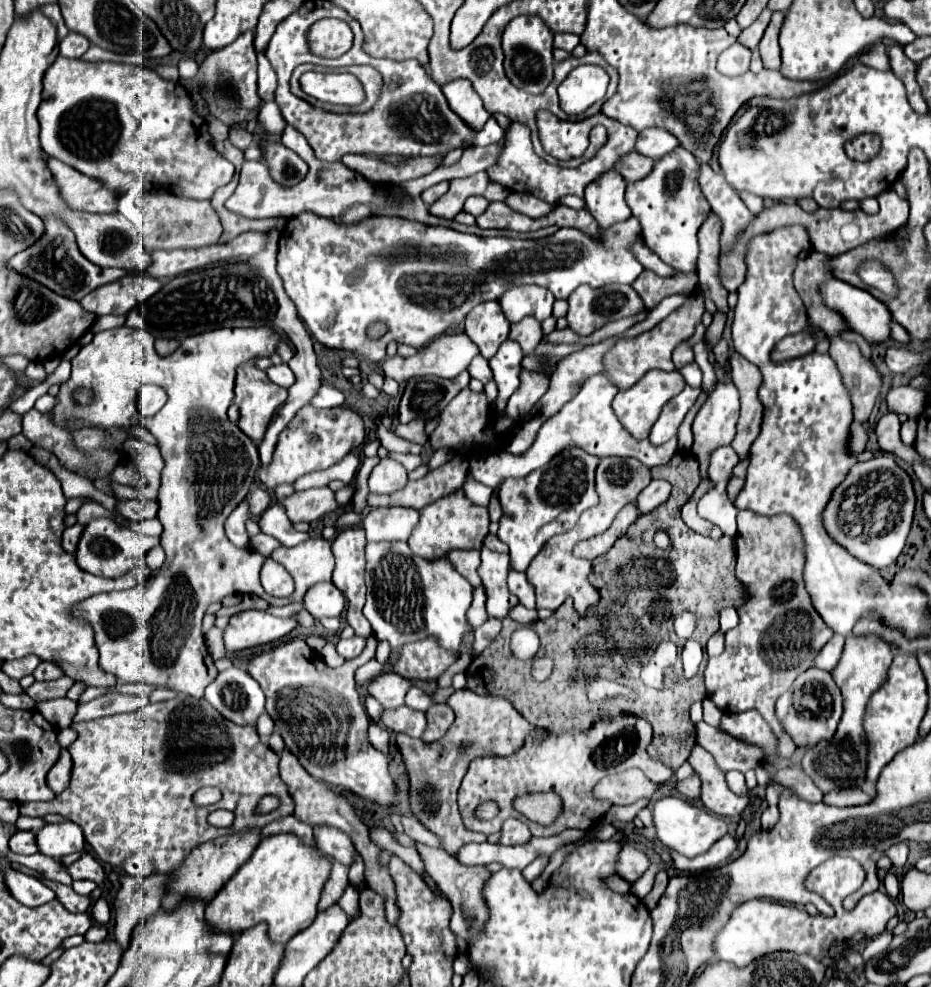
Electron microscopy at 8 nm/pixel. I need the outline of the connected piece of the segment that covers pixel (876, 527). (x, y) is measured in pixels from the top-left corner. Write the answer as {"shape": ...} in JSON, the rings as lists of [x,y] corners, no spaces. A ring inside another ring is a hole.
{"shape":[[[881,454],[867,462],[857,462],[849,470],[825,508],[825,528],[837,544],[859,560],[875,568],[887,568],[903,552],[913,526],[915,502],[911,476],[897,466],[893,454]]]}

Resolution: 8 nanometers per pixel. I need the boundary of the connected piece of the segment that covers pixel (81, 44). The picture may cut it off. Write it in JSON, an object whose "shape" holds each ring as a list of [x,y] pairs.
{"shape":[[[69,32],[59,42],[59,54],[65,58],[81,58],[89,46],[91,46],[91,42],[85,36],[81,36],[77,32]]]}

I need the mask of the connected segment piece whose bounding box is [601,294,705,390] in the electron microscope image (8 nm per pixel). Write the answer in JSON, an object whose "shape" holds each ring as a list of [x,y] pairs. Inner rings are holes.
{"shape":[[[695,294],[691,296],[679,310],[671,312],[663,322],[659,322],[653,330],[649,332],[643,332],[639,336],[633,336],[633,338],[623,338],[623,340],[617,340],[617,344],[603,356],[603,370],[601,374],[605,378],[609,378],[609,382],[613,382],[619,390],[627,390],[631,388],[641,376],[645,376],[649,370],[653,368],[659,368],[659,370],[665,370],[665,372],[671,372],[675,370],[673,366],[673,360],[671,360],[671,354],[673,354],[673,348],[687,340],[689,336],[693,336],[695,332],[695,324],[701,322],[701,314],[705,312],[705,306],[703,306],[703,296],[701,294]]]}

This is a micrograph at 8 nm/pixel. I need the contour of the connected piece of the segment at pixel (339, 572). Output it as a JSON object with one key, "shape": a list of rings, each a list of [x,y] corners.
{"shape":[[[353,526],[347,530],[341,530],[333,540],[333,554],[335,554],[335,570],[333,570],[333,584],[345,594],[347,598],[347,624],[355,630],[357,636],[369,638],[371,636],[371,624],[363,616],[363,604],[365,604],[365,546],[367,544],[365,530],[361,526]]]}

